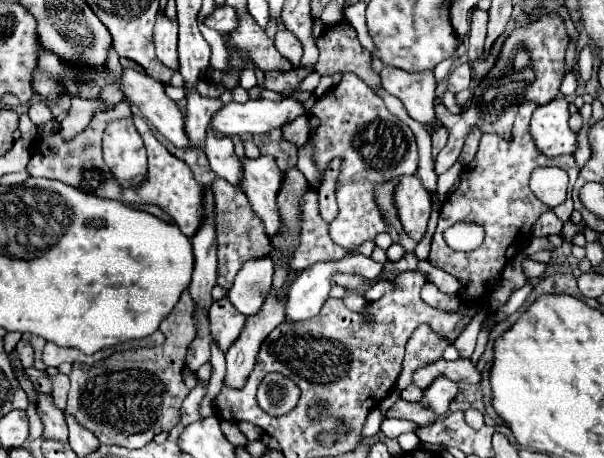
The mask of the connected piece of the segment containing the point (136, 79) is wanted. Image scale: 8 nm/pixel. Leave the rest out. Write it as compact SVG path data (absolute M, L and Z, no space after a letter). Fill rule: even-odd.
M136 70L122 72L122 90L126 100L142 110L142 116L154 124L154 128L176 148L190 148L190 140L184 130L184 118L174 100L164 92L164 84L152 80Z

